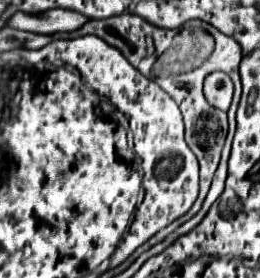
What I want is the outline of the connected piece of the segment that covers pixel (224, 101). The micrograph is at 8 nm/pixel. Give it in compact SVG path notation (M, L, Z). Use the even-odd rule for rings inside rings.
M212 73L204 81L204 95L210 105L228 111L232 101L232 79L226 73Z

